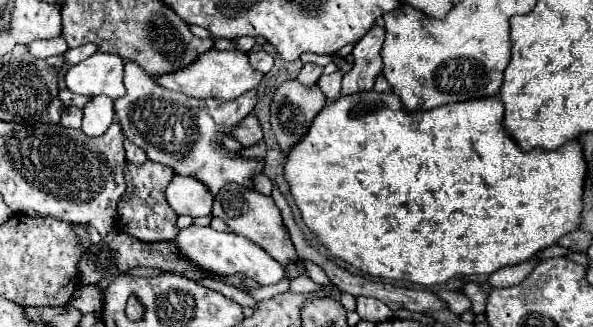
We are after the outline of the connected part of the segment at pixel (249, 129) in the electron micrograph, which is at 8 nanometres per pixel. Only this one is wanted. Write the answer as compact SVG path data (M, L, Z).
M247 115L233 131L231 131L231 137L237 139L243 147L249 147L249 145L255 145L263 139L263 133L261 133L261 125L257 121L255 115Z

